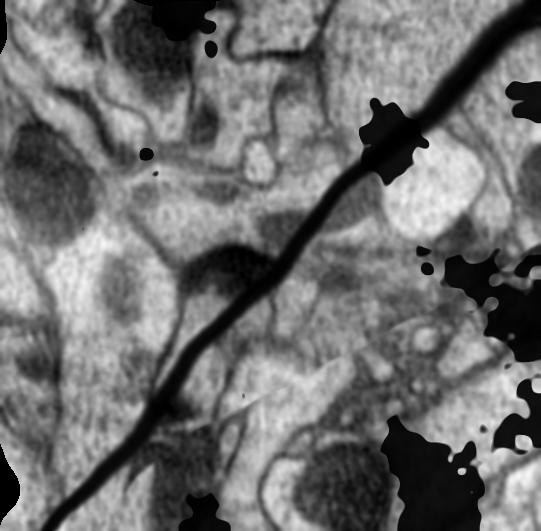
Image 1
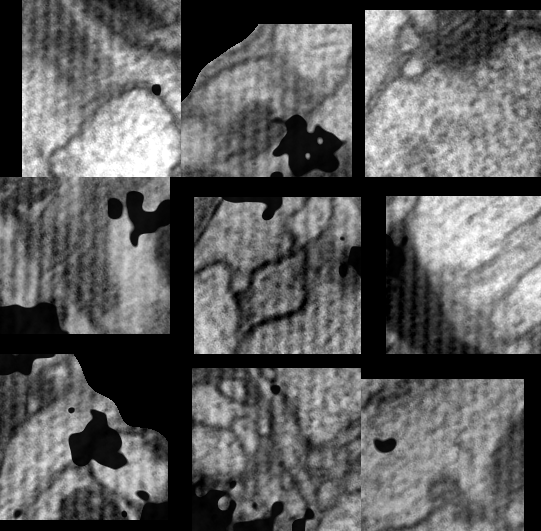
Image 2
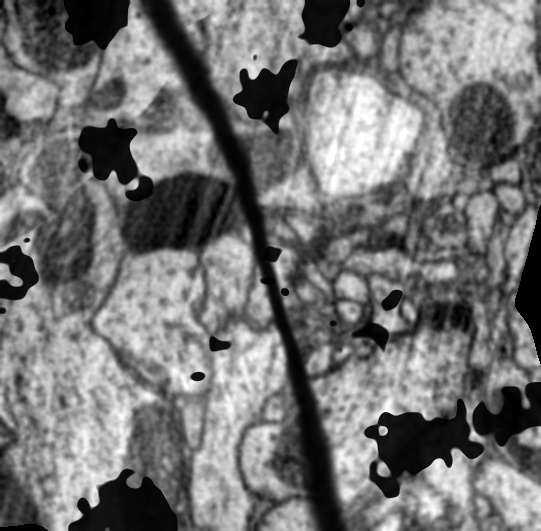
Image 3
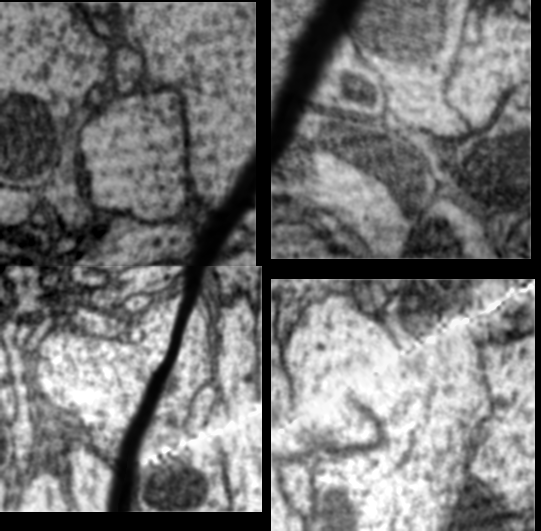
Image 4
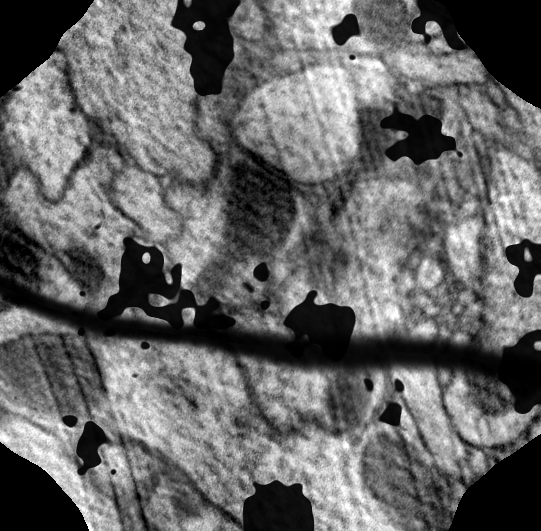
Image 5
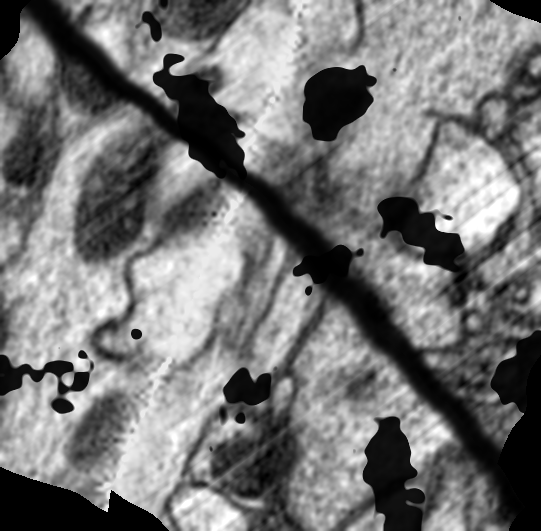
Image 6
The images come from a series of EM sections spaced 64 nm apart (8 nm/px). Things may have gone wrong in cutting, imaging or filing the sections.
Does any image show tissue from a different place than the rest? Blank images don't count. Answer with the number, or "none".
none

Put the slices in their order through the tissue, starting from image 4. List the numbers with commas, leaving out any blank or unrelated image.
4, 6, 2, 3, 1, 5

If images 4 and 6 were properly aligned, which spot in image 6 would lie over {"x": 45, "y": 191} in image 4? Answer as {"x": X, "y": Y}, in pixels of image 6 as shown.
{"x": 529, "y": 262}

